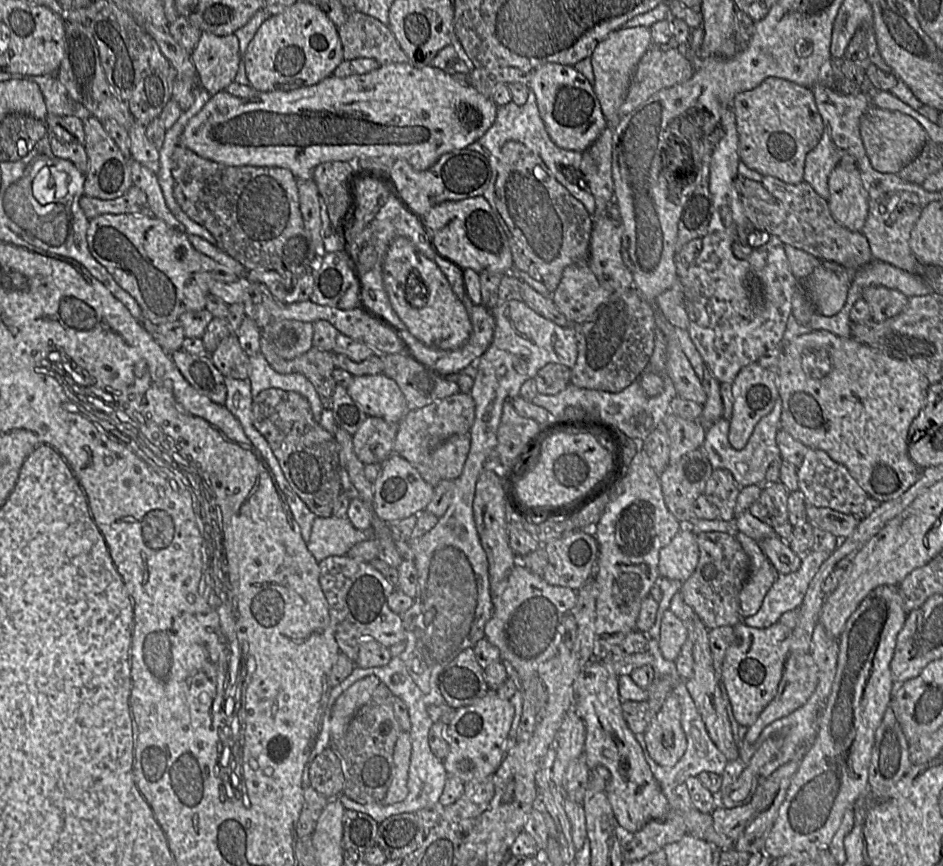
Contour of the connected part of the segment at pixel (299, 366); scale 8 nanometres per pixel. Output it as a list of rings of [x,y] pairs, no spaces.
[[[261,330],[260,353],[272,368],[281,374],[304,375],[313,384],[324,409],[331,409],[333,393],[337,386],[333,377],[336,369],[334,363],[336,354],[333,351],[321,351],[312,347],[306,353],[287,360],[277,354],[272,343]]]

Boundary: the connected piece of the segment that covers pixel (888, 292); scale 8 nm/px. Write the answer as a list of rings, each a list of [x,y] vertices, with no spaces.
[[[883,286],[866,287],[862,292],[862,298],[869,305],[872,320],[875,322],[898,315],[908,302],[908,298],[900,291]]]

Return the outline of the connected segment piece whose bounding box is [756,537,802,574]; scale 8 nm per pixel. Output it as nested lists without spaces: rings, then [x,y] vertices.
[[[780,537],[756,541],[761,551],[779,574],[795,572],[801,566],[802,558]]]

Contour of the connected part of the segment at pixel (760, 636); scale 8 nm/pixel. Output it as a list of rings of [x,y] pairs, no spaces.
[[[779,622],[764,629],[743,623],[733,628],[735,638],[725,653],[721,683],[729,697],[736,721],[740,726],[750,727],[777,694],[785,661],[791,652],[793,630]]]

